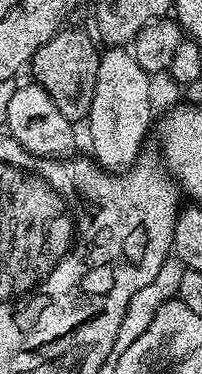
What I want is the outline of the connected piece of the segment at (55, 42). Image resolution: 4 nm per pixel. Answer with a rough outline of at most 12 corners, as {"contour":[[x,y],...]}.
{"contour":[[63,27],[28,65],[67,122],[96,94],[95,37]]}

